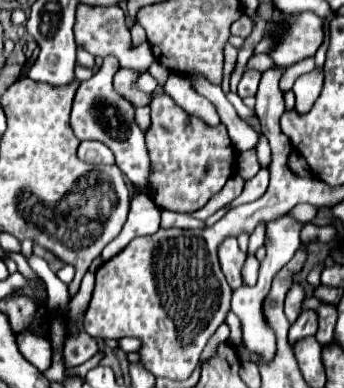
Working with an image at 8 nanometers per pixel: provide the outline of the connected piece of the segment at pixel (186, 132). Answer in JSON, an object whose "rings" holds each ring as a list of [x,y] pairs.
{"rings":[[[153,62],[149,73],[159,83],[149,103],[151,131],[145,137],[151,167],[155,171],[155,183],[159,183],[159,191],[153,191],[151,197],[155,199],[155,203],[159,203],[161,209],[193,213],[201,209],[215,193],[219,193],[225,181],[231,177],[235,149],[225,125],[207,127],[199,117],[193,117],[179,109],[179,105],[175,105],[175,101],[163,91],[169,71],[161,63]]]}

